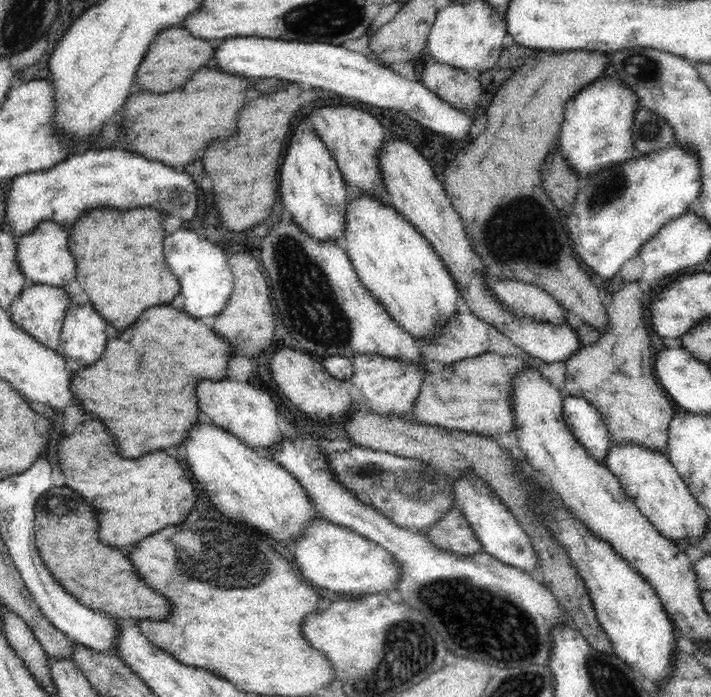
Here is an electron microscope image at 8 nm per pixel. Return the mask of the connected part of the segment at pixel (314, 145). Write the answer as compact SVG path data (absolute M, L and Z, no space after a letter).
M307 120L300 121L280 168L280 198L302 232L318 242L338 242L346 228L346 202L349 189L334 157Z

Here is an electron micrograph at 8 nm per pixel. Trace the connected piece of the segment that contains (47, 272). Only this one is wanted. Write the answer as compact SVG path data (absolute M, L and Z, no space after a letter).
M52 220L42 221L34 230L17 238L17 258L25 277L25 287L42 284L56 288L64 287L74 280L76 264L74 257L70 256L69 231Z

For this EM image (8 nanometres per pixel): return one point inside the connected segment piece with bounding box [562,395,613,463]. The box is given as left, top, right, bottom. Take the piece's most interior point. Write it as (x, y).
(586, 423)

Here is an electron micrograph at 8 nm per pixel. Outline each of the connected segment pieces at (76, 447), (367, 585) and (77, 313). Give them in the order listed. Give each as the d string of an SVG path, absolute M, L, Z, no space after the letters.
M100 420L84 421L72 434L60 436L56 453L64 484L80 493L98 512L99 538L105 545L136 544L162 528L180 524L194 510L194 486L178 459L166 451L126 460L116 452L114 438Z
M319 517L312 520L306 528L303 536L292 542L292 546L296 564L307 582L344 596L350 594L358 597L389 591L395 595L398 578L402 576L402 567L390 552L349 528Z
M70 302L68 309L61 330L58 352L74 360L78 368L90 366L106 350L106 322L92 308L92 304L78 305Z

